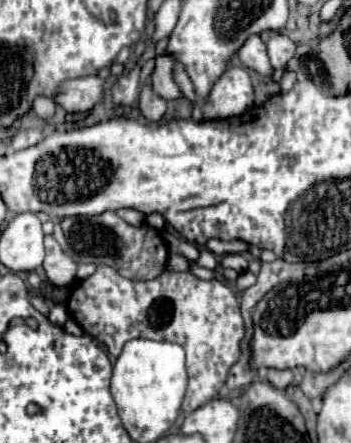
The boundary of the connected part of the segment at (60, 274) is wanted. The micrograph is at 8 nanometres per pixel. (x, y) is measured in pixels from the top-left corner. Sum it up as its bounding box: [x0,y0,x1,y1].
[43,235,77,287]

